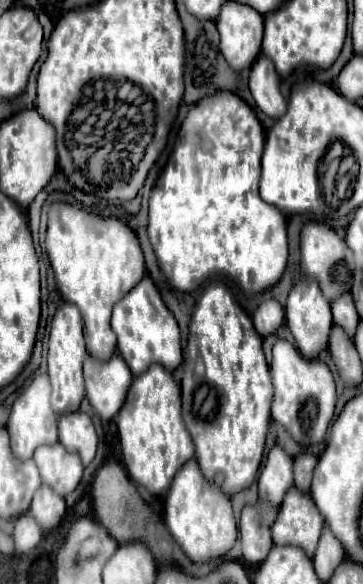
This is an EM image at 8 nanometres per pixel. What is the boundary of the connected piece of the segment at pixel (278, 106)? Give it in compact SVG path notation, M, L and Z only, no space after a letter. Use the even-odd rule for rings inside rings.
M260 55L250 71L250 91L262 113L272 119L280 119L286 111L286 101L280 93L280 79L276 75L274 63Z

